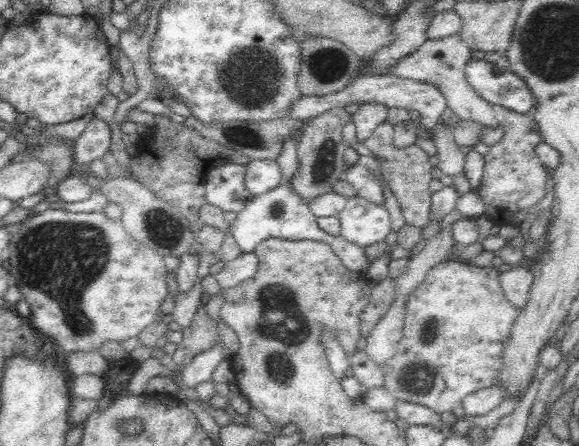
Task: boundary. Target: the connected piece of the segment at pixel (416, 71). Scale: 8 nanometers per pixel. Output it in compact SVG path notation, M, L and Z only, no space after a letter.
M456 33L444 38L436 38L436 40L426 39L426 42L412 54L392 65L387 70L387 74L433 84L441 92L446 106L458 114L461 120L473 120L485 127L495 128L499 124L492 104L477 94L467 81L465 68L470 58L471 48L460 38L459 33Z

